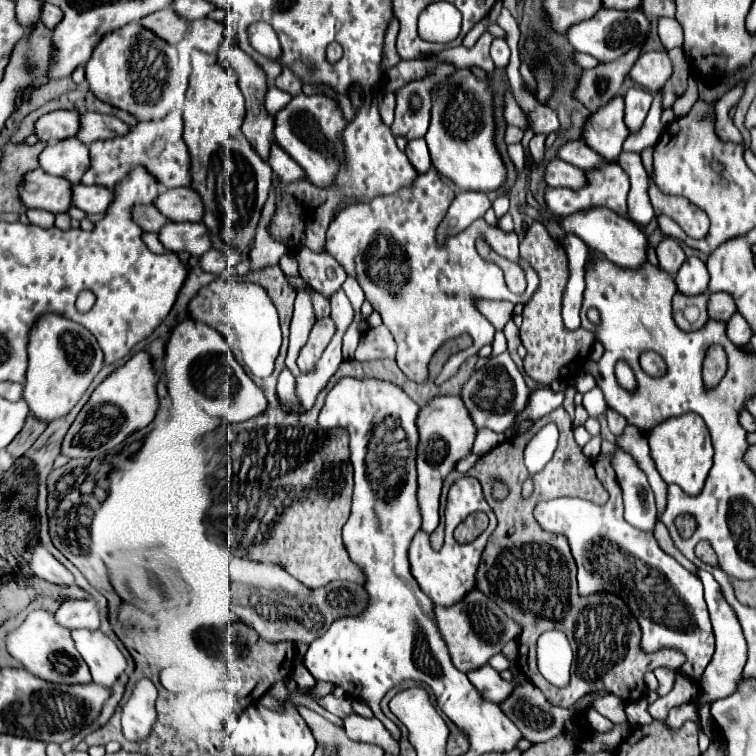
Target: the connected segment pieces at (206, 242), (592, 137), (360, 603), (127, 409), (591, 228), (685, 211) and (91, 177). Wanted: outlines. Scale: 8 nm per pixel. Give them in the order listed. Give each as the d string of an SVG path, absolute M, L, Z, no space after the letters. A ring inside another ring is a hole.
M168 222L160 230L160 242L172 250L186 250L192 256L202 256L212 248L212 240L208 236L208 228L202 222Z
M616 96L610 104L588 116L582 140L600 156L608 160L618 160L624 140L630 136L624 124L624 98Z
M234 558L228 572L232 588L232 612L246 620L262 636L290 636L298 642L314 642L340 616L354 616L366 606L366 592L354 582L330 582L324 588L310 590L282 568L260 564L246 558ZM270 632L270 634L268 634Z
M138 352L124 366L114 370L90 396L88 404L76 416L70 426L64 442L62 454L70 458L96 458L108 454L114 446L122 444L130 434L148 426L158 412L158 396L156 384L160 376L154 366L152 356L148 352Z
M592 208L588 212L576 212L568 218L562 218L560 224L566 234L572 232L572 234L580 236L592 250L596 250L598 254L602 254L606 260L614 262L620 268L636 270L640 266L644 266L648 260L646 250L650 248L650 242L644 236L644 232L630 218L618 216L616 212L612 212L608 208Z
M652 182L648 188L648 194L650 194L656 216L660 216L660 214L670 216L692 238L704 238L706 236L708 226L710 226L708 216L700 208L696 208L690 200L684 200L680 196L662 194Z
M172 110L162 120L152 122L140 122L132 132L126 136L116 136L110 140L96 140L90 144L90 158L92 166L82 176L82 184L100 184L106 188L114 188L124 176L128 176L128 170L142 166L146 168L162 188L170 190L176 186L190 186L190 156L188 146L182 138L182 112Z

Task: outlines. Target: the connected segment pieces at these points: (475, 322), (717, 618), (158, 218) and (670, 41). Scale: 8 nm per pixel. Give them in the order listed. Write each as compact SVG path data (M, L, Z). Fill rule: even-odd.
M430 168L426 174L418 176L412 188L344 208L330 222L326 232L324 252L332 254L332 242L346 244L340 248L340 264L346 270L350 268L350 274L360 282L366 300L382 316L382 322L396 338L396 362L412 382L424 382L428 378L426 366L432 354L450 338L470 334L476 342L476 350L492 344L494 328L478 310L478 300L510 300L514 305L524 305L538 288L536 272L526 266L528 288L521 295L512 294L506 288L502 270L480 258L474 248L478 236L484 236L484 240L500 256L508 256L512 260L518 256L516 232L504 232L498 226L490 226L484 218L450 238L444 248L436 246L434 232L452 198L452 188L440 180L434 168Z
M700 570L698 576L704 584L704 598L708 604L708 612L710 612L710 620L712 620L712 628L714 628L714 636L716 636L716 652L704 672L702 688L700 688L700 696L698 696L700 702L702 702L702 698L704 698L704 702L710 702L710 700L726 698L736 690L736 684L742 678L742 670L746 664L746 640L744 640L744 632L740 628L740 622L736 620L736 612L732 612L732 608L724 600L720 586L714 582L714 578L708 572Z
M140 206L140 208L136 208L134 218L140 224L140 228L144 228L146 232L158 232L168 222L168 218L156 206L144 206L144 208Z
M660 18L658 36L666 50L672 50L672 48L684 44L684 28L676 18Z

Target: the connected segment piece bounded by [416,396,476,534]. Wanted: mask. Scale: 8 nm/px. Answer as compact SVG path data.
M438 396L428 406L420 410L418 418L420 444L418 444L418 502L422 512L422 530L428 534L436 530L440 522L440 494L444 478L454 472L458 460L472 454L472 446L476 440L476 424L472 424L472 416L460 396Z

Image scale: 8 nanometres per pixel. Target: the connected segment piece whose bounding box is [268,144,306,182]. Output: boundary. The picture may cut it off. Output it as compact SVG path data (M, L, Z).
M274 144L270 150L270 160L268 164L272 166L274 174L282 180L282 182L296 182L296 180L306 180L304 170L278 146Z

